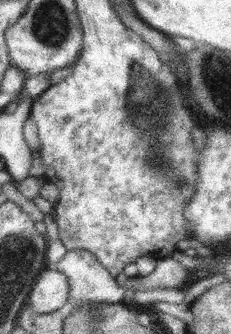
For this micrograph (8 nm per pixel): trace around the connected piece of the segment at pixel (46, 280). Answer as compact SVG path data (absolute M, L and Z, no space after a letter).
M45 268L34 282L28 303L35 314L47 314L67 308L69 279L59 269Z

